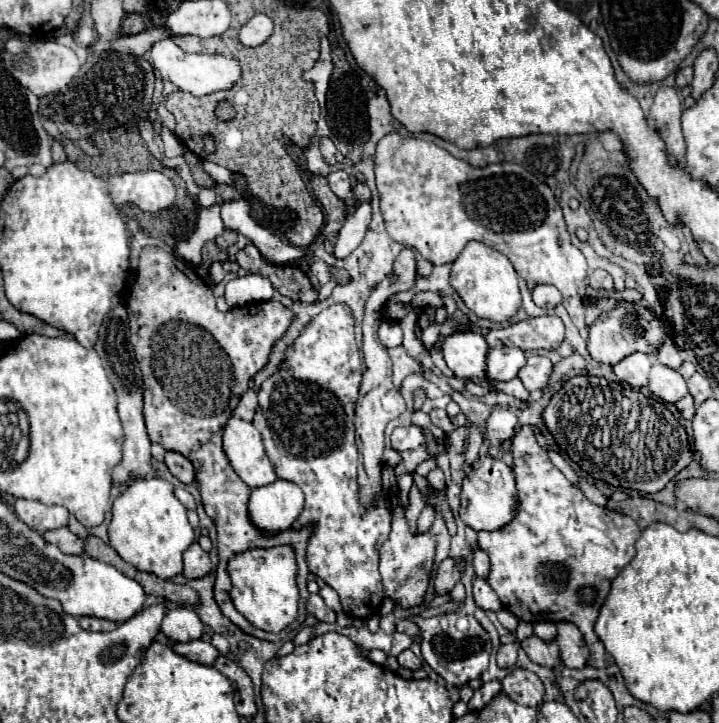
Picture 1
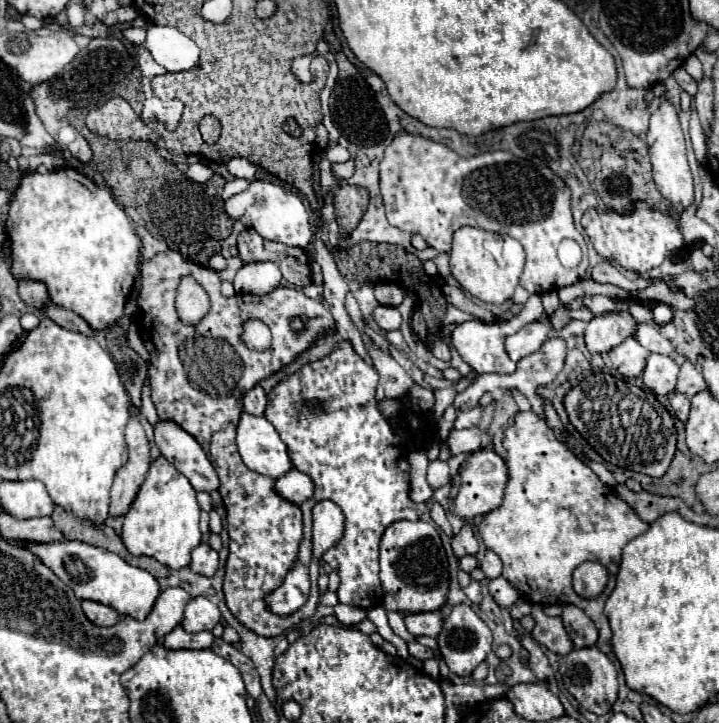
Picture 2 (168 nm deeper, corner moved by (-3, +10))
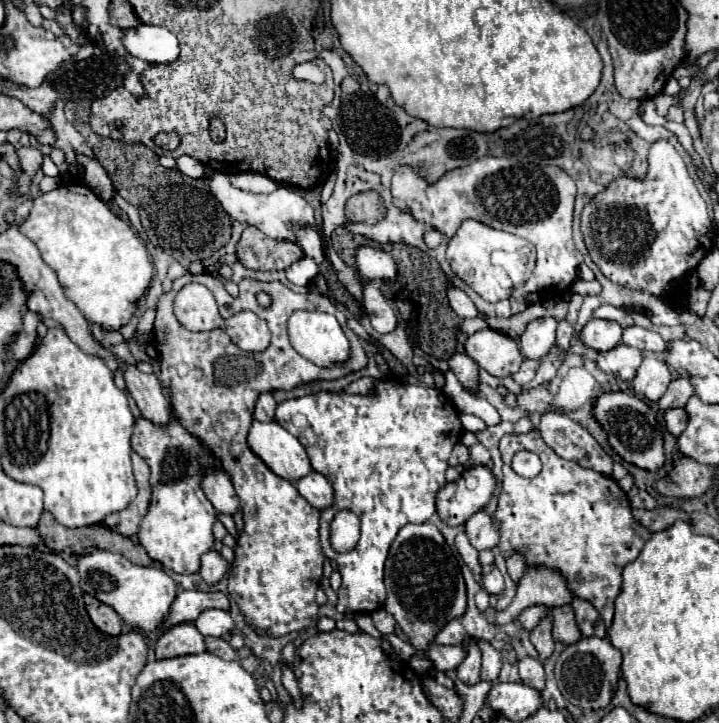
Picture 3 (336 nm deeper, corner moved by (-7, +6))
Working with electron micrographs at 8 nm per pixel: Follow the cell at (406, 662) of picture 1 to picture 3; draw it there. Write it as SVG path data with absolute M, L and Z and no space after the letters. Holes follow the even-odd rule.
M433 643L427 649L427 657L437 671L447 671L447 669L455 669L459 665L459 661L463 661L463 649L457 645Z

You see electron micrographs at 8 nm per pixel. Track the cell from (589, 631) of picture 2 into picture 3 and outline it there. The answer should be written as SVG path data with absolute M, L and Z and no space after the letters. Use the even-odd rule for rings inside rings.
M577 597L571 601L571 605L573 605L573 611L575 611L575 621L577 621L581 635L603 639L607 631L605 631L605 625L603 625L597 609L591 603L577 599Z

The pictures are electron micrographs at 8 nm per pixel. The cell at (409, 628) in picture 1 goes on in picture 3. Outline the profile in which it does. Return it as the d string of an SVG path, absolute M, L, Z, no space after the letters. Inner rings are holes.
M453 619L453 621L449 621L449 623L435 635L435 643L439 643L439 645L459 645L459 643L463 641L463 637L465 637L463 625L461 625L457 619Z

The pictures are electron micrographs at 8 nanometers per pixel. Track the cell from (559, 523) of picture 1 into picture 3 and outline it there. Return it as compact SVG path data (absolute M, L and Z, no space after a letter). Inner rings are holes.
M537 429L525 435L505 435L499 449L505 465L499 505L493 519L501 531L497 545L501 555L507 559L517 551L525 557L527 567L545 565L559 571L567 579L571 593L589 601L609 629L613 601L621 589L621 571L639 555L651 533L633 519L627 495L617 481L593 469L583 469L573 461L563 461L563 457L547 449ZM523 449L537 453L543 463L541 473L533 479L525 479L511 469L513 453Z

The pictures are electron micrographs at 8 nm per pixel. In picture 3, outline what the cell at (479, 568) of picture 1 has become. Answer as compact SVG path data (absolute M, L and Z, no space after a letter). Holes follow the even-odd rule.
M493 567L493 571L489 571L485 577L483 577L483 589L489 593L489 595L497 595L503 591L503 575L497 567Z

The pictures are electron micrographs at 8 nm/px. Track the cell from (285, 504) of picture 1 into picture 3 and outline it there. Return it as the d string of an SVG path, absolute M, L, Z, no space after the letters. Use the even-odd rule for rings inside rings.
M309 473L307 477L301 477L295 483L297 491L301 493L301 497L313 505L315 509L325 509L327 505L331 505L331 497L333 497L333 489L331 483L321 475L321 473Z

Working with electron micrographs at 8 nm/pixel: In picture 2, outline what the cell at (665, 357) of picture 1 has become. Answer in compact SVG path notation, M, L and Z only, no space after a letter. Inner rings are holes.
M639 323L637 325L637 333L635 333L635 339L651 353L659 353L659 355L673 355L675 353L675 347L671 345L669 339L665 339L655 327L651 325L645 325L645 323Z

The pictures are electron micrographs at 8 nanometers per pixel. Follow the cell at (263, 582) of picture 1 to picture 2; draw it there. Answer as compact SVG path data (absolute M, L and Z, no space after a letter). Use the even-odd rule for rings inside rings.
M341 343L329 357L305 365L301 371L297 371L293 377L281 381L267 397L267 411L265 417L271 421L271 425L279 431L281 439L289 447L289 457L301 473L309 475L315 483L315 495L301 505L303 511L303 543L299 549L299 559L295 567L285 577L283 585L269 593L267 605L277 615L289 615L297 611L310 593L309 564L312 547L312 512L313 505L329 499L343 507L345 515L345 535L343 539L329 549L323 555L323 561L333 567L333 571L339 575L341 585L337 589L337 597L341 603L355 605L361 609L371 609L381 605L383 591L379 583L379 541L387 525L401 521L401 519L421 519L421 515L427 511L429 503L413 503L409 497L409 481L411 481L411 465L407 461L409 449L409 437L407 437L407 419L401 419L395 429L389 425L389 421L379 413L377 401L375 401L375 385L377 385L377 371L373 365L367 365L351 347L351 343Z

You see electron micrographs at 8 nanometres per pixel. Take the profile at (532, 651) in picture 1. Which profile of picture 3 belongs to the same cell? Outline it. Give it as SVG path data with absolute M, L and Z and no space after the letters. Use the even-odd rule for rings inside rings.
M571 605L551 609L551 619L553 619L553 639L557 643L573 645L573 643L577 643L581 639L581 633L577 629Z

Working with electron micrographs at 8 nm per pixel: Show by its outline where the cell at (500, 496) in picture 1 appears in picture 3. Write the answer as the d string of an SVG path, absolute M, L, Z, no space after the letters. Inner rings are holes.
M477 465L461 473L453 483L439 491L437 513L447 525L463 525L477 511L487 507L495 491L495 475L489 467Z

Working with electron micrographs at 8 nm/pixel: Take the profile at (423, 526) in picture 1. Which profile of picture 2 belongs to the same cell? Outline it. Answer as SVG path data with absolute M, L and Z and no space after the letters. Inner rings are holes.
M435 459L429 463L427 469L427 483L431 485L431 489L439 489L443 485L447 485L451 481L451 473L449 473L449 465L447 461Z

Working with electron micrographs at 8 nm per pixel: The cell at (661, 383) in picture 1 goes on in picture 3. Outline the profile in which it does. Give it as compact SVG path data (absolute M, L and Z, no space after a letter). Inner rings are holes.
M645 357L635 379L633 389L647 397L649 401L659 401L671 383L671 369L665 361L655 357Z

